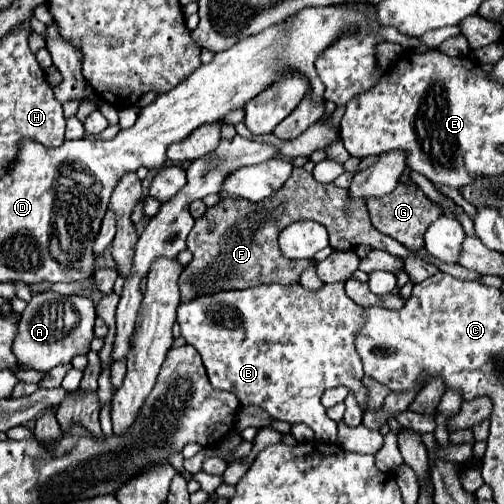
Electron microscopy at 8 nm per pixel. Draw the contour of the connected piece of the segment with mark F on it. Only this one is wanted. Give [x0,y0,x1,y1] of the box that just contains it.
[179,168,409,302]

